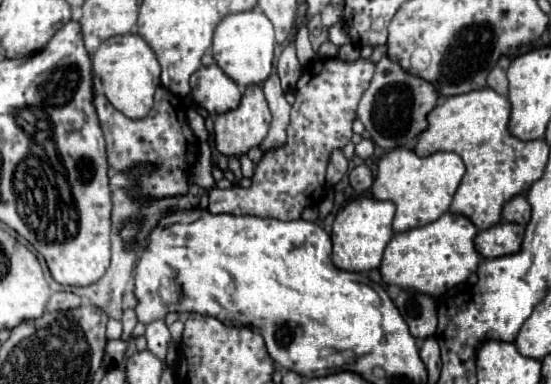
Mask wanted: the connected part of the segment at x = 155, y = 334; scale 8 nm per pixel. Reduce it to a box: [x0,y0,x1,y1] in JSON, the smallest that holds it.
[147,321,171,363]

